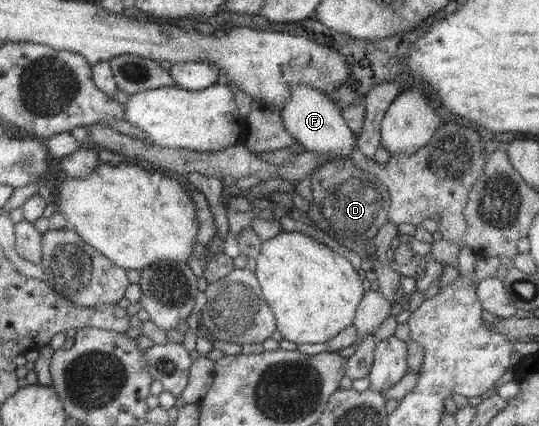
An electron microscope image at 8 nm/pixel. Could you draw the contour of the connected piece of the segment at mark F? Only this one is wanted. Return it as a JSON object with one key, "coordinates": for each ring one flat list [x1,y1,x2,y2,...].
{"coordinates":[[294,84,290,87,290,99,280,109,280,122,287,134,293,136,303,150,332,155,332,157,346,157,357,149,357,135,346,126,340,111,334,107,328,95,306,87,306,84]]}

